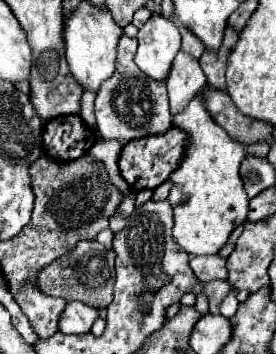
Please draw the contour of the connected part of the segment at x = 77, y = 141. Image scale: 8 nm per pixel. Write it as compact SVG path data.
M80 115L56 117L44 127L44 147L48 157L60 161L72 161L86 153L86 147L94 143L96 133L80 119Z

